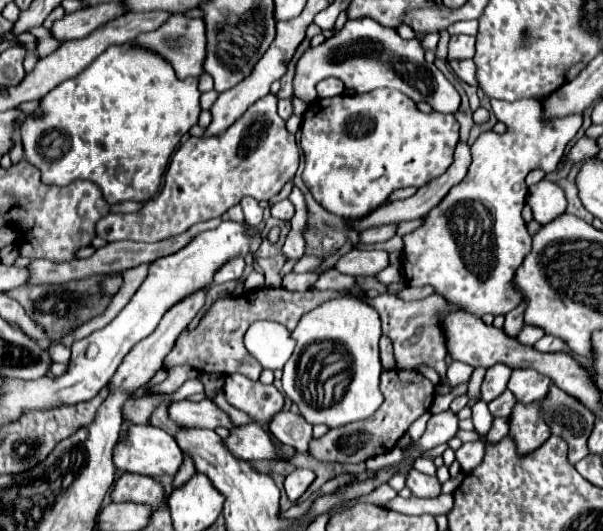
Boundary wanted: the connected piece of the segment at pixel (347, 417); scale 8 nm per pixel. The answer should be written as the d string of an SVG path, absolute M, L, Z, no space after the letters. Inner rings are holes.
M355 283L355 287L353 287L353 289L345 291L345 297L335 297L335 301L325 301L325 303L323 303L323 305L319 305L317 309L309 311L307 315L303 315L303 317L301 317L301 321L299 321L299 325L297 325L297 329L295 329L295 331L291 333L291 335L293 335L293 339L297 341L297 347L295 347L295 351L293 351L291 359L289 359L289 361L285 363L285 367L283 367L283 393L285 393L285 395L287 395L287 397L289 397L289 399L291 399L291 401L293 401L293 403L295 403L297 407L299 407L301 415L303 415L303 417L305 417L305 419L307 419L307 421L309 421L311 425L317 425L317 423L325 423L325 425L327 425L327 427L331 427L331 429L333 429L333 427L341 427L341 425L347 425L347 423L351 423L351 421L359 421L359 419L367 419L367 417L369 417L369 415L373 415L373 411L375 411L375 409L377 409L377 407L379 407L379 405L383 403L383 395L381 395L381 391L379 391L379 375L381 375L381 369L383 369L383 367L381 367L381 361L379 361L379 339L381 339L381 323L379 323L379 317L377 317L377 309L371 309L371 305L365 305L365 297L357 297L357 293L365 293L365 291L363 291L363 289L361 289L361 287L359 287L359 285ZM319 341L333 341L333 343L341 343L341 345L343 345L343 349L345 349L345 355L343 355L343 357L345 357L345 377L343 377L343 373L337 373L337 375L333 375L333 377L329 377L329 379L327 379L327 381L339 381L339 383L337 383L337 385L333 387L333 397L329 397L329 401L327 401L327 403L325 403L325 397L327 397L327 395L323 395L323 399L307 399L307 395L305 395L305 393L307 393L307 389L301 389L301 377L303 377L303 369L299 369L299 359L301 359L301 353L303 353L303 351L305 351L305 349L307 349L307 347L309 347L311 343L319 343Z

